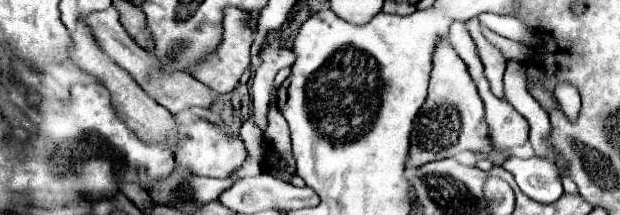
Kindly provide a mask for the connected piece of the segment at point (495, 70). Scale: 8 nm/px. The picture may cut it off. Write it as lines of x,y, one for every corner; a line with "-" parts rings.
477,17
471,18
468,23
471,26
469,33
476,44
478,54
484,65
486,79
490,81
490,89
496,97
502,99
504,97
502,75
504,75
506,69
506,59
501,51
482,35
481,25

